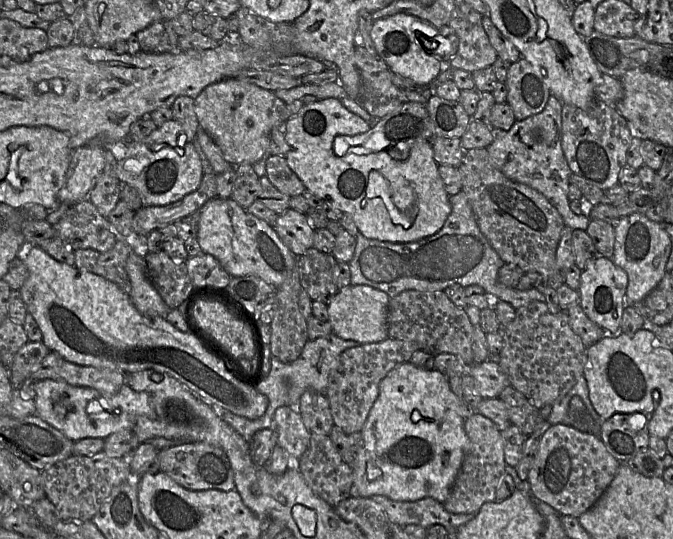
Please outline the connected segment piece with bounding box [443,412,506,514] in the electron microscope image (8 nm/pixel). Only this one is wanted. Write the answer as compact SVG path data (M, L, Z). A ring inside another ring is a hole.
M475 412L465 419L464 429L469 438L468 450L453 484L450 496L443 503L453 514L478 513L483 504L495 502L498 485L506 474L501 431L489 418Z

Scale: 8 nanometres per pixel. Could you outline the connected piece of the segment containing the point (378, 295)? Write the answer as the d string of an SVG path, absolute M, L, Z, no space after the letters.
M348 285L342 287L327 304L328 321L335 335L354 340L359 344L381 342L388 338L388 305L387 293L368 285Z

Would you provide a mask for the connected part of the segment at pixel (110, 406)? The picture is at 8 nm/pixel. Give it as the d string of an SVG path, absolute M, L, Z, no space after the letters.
M53 379L37 381L35 391L35 414L73 442L83 438L106 439L115 432L133 430L139 417L152 416L151 396L147 392L133 390L126 383L110 398L102 397L93 388L73 386Z

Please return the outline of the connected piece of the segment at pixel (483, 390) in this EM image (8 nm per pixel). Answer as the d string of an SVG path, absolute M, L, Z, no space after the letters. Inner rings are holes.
M486 360L480 364L467 366L467 372L474 378L476 388L482 398L497 398L510 385L498 363Z

